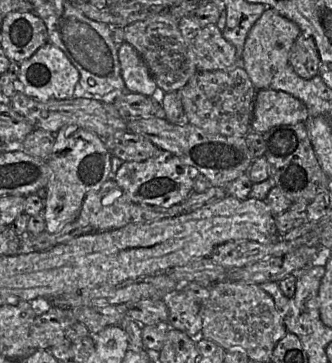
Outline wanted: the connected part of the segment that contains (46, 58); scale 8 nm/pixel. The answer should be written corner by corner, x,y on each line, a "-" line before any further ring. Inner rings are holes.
48,42
23,62
19,81
23,95
40,101
64,100
74,97
79,72
60,48

